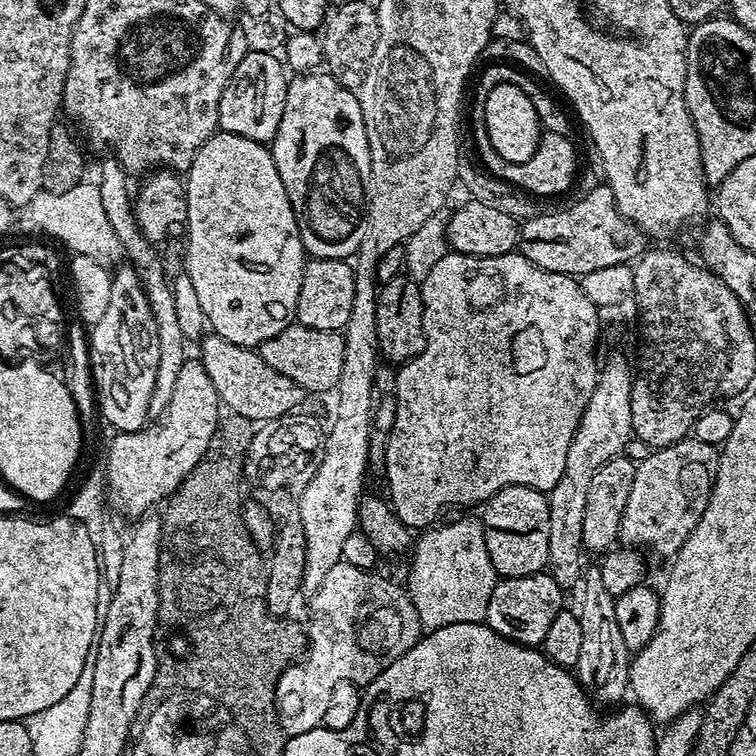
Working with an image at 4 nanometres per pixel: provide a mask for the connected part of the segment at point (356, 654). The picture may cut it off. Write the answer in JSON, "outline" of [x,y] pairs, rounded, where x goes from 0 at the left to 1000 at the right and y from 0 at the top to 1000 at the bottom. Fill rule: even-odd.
{"outline":[[[451,743],[431,758],[426,775],[411,784],[413,806],[405,819],[406,864],[396,876],[382,878],[365,903],[365,954],[377,975],[405,971],[433,954],[429,951],[444,905],[462,899],[475,907],[487,906],[516,876],[532,870],[542,854],[554,849],[558,832],[548,796],[530,774],[528,778],[500,758]],[[415,878],[442,878],[442,884],[429,897],[429,889]]]}

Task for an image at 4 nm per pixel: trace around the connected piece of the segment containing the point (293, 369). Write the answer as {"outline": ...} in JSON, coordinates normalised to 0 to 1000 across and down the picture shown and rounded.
{"outline":[[[390,426],[372,437],[368,442],[362,442],[362,447],[357,447],[352,454],[345,455],[343,462],[344,472],[352,479],[352,484],[357,484],[368,495],[381,497],[389,505],[394,505],[394,511],[402,515],[407,521],[423,521],[418,519],[438,520],[443,515],[447,500],[452,495],[452,471],[455,468],[455,446],[450,439],[433,439],[431,437],[410,437],[405,431]]]}

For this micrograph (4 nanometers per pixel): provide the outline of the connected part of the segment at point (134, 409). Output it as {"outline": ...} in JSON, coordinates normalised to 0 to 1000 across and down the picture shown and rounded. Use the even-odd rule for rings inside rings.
{"outline":[[[173,352],[152,356],[140,415],[119,434],[120,493],[130,545],[153,571],[181,571],[197,560],[194,538],[209,491],[209,433],[189,378]]]}

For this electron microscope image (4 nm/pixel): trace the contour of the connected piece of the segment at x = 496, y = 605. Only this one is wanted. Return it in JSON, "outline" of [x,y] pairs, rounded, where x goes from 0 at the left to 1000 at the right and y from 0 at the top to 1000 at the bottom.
{"outline":[[[724,754],[694,762],[669,762],[657,766],[653,786],[648,786],[643,824],[647,831],[664,839],[671,847],[679,847],[681,852],[718,853],[733,817],[738,817],[738,812],[747,803],[746,788],[747,779],[741,778],[738,770],[733,770],[733,765]]]}

